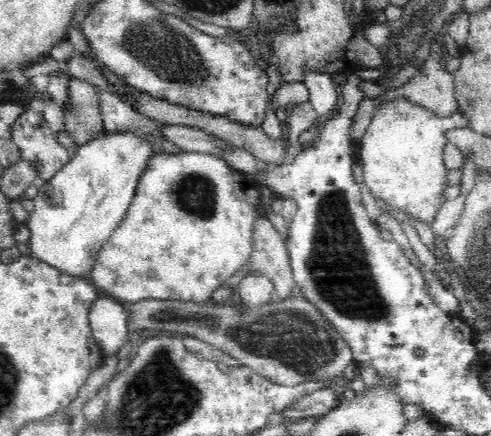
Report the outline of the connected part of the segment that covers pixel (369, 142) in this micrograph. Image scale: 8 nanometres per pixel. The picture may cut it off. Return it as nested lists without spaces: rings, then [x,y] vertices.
[[[403,98],[378,104],[368,128],[358,140],[358,163],[363,168],[369,192],[416,220],[416,224],[432,226],[436,214],[446,202],[444,192],[448,190],[449,170],[444,162],[443,150],[447,141],[445,130],[449,128],[469,128],[468,117],[458,112],[450,118],[440,118]]]

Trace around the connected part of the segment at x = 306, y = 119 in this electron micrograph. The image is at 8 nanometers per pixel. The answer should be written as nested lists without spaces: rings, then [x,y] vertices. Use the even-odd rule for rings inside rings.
[[[309,100],[295,104],[294,108],[288,112],[288,120],[286,120],[285,126],[288,126],[288,146],[290,146],[290,152],[286,154],[284,165],[292,164],[294,158],[303,150],[301,146],[300,148],[296,146],[298,135],[308,130],[318,117],[319,114]]]

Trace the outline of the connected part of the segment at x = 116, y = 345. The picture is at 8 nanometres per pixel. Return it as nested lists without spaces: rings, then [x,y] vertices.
[[[102,292],[92,302],[88,322],[94,341],[104,355],[113,355],[128,343],[127,316],[121,302]]]

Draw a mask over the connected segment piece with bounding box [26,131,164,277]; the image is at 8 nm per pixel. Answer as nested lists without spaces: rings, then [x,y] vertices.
[[[104,131],[79,146],[68,164],[38,188],[33,198],[34,210],[26,224],[32,233],[28,242],[31,256],[71,276],[92,272],[100,248],[134,202],[140,176],[150,165],[152,154],[161,151],[148,135],[134,131]]]

